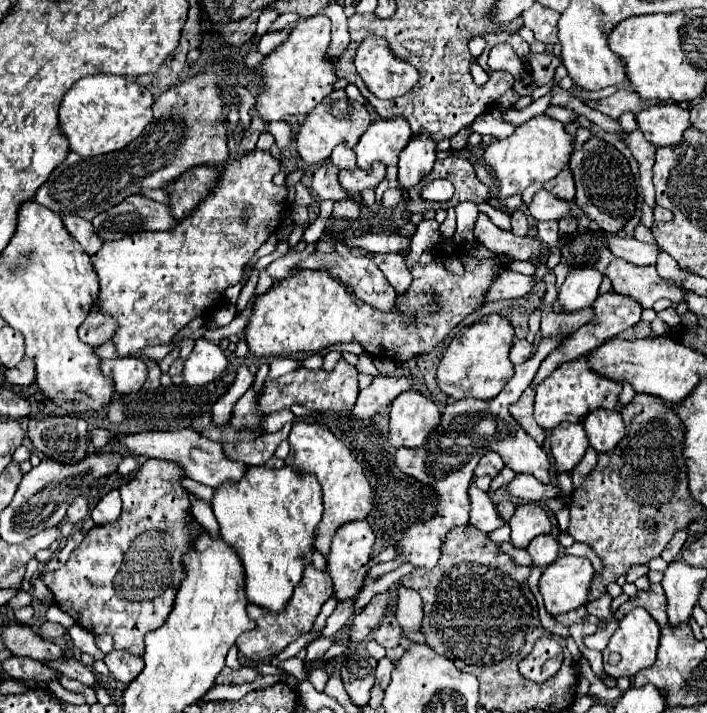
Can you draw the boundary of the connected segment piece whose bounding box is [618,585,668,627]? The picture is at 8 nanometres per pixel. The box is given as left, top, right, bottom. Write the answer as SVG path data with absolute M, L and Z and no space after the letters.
M652 585L648 591L638 591L638 595L634 599L630 599L630 603L622 605L618 611L622 611L622 615L632 607L644 607L660 627L668 625L668 615L666 615L666 595L662 591L660 585Z

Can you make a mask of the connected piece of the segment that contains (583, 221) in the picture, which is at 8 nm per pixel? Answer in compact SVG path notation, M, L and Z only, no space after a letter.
M540 189L532 203L530 203L530 213L534 219L562 219L570 213L574 213L578 217L578 225L580 227L592 227L590 219L586 215L580 213L580 209L574 203L562 203L562 199L556 199L552 193L548 193L546 189Z

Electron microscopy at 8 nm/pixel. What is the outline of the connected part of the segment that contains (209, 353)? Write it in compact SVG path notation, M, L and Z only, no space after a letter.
M198 339L194 351L184 363L182 377L188 385L206 385L208 381L216 379L226 369L226 365L228 359L218 345L206 339Z

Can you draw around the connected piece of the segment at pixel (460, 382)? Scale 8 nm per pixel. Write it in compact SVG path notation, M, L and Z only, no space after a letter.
M486 315L482 321L470 325L470 327L464 327L460 329L458 335L452 337L440 365L438 365L438 385L440 389L454 397L454 399L466 399L466 397L474 397L474 399L492 399L496 397L496 393L502 391L502 387L510 381L510 377L514 375L514 365L510 363L510 349L512 349L512 343L514 343L514 327L512 323L502 317L502 315Z

